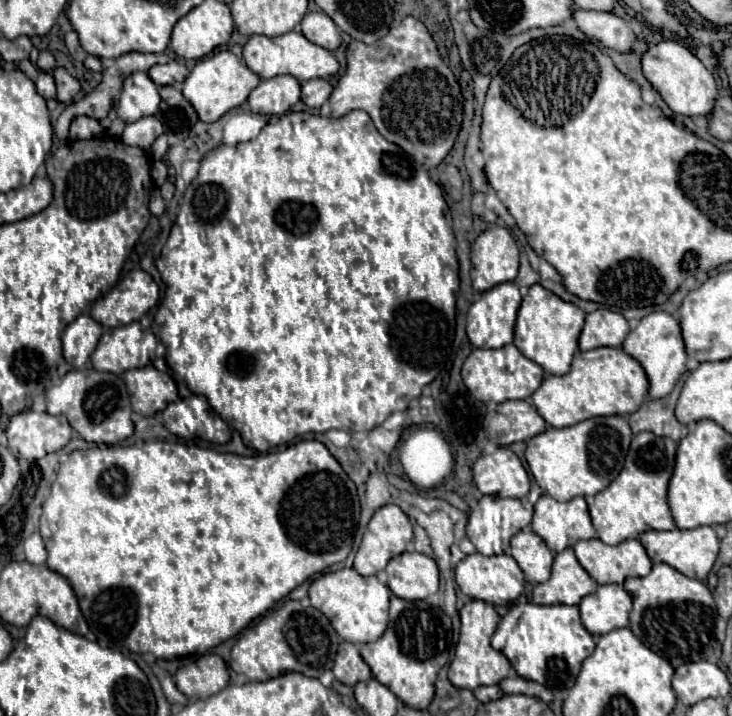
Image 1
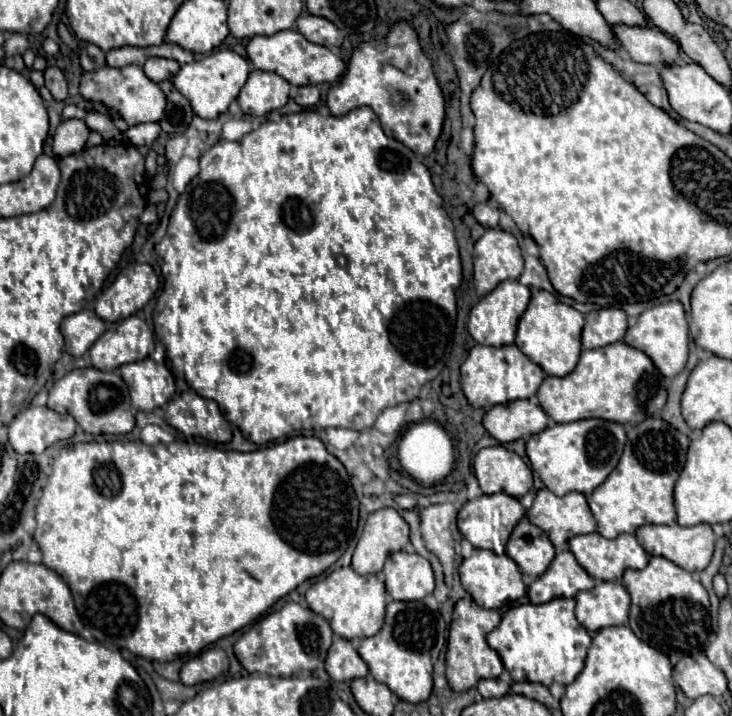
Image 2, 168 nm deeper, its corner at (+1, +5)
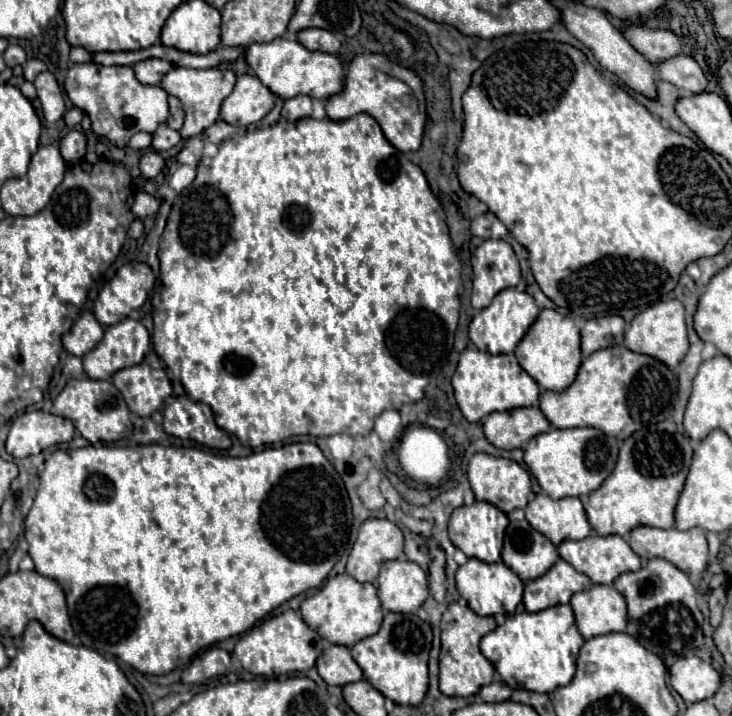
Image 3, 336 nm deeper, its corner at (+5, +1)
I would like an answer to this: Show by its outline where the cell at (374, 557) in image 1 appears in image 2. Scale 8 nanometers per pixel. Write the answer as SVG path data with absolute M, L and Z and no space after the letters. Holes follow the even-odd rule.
M381 508L367 518L363 534L353 552L353 570L375 574L389 554L405 550L409 544L409 524L395 508Z

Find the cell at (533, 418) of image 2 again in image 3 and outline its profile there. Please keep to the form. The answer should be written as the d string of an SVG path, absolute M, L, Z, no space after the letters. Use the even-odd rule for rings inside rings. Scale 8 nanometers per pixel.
M537 406L515 408L509 412L493 412L485 418L483 430L495 448L521 448L533 436L549 432L551 424Z

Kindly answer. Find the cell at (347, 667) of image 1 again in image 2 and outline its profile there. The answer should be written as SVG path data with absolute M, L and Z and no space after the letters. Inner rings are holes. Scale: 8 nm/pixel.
M345 638L333 640L333 646L329 648L329 654L325 660L325 670L337 682L349 682L355 678L365 678L369 674L367 664L357 654L353 644Z

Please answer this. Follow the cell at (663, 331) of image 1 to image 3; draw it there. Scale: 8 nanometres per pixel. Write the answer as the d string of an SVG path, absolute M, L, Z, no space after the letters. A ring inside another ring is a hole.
M667 300L667 302L659 302L655 306L649 306L641 314L637 314L625 332L625 346L633 352L653 356L653 358L661 360L663 364L667 364L669 368L675 368L683 360L683 356L689 348L683 304L679 300Z

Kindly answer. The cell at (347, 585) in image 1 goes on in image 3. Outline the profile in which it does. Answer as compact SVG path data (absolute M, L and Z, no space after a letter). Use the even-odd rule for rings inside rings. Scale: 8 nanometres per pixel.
M337 574L333 578L327 578L321 590L301 602L301 614L305 624L309 624L309 628L313 628L321 638L331 644L345 644L347 648L355 646L367 636L373 636L383 620L383 608L377 598L375 586L361 584L349 574Z

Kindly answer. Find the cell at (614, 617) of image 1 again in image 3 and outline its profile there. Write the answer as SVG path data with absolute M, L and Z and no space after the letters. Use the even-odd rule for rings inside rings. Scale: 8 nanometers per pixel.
M597 584L571 596L571 608L583 638L611 632L625 632L627 606L625 598L613 585Z

